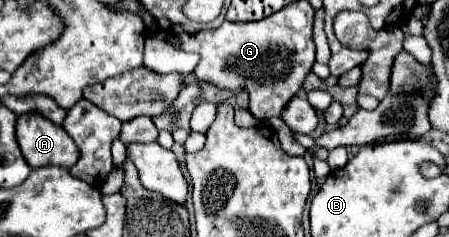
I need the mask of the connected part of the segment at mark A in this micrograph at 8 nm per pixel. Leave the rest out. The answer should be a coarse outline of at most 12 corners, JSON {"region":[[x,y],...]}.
{"region":[[41,113],[17,117],[29,167],[73,167],[79,151]]}

